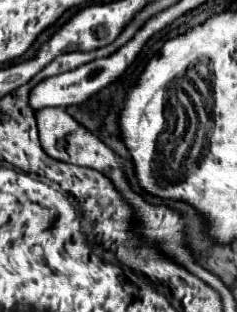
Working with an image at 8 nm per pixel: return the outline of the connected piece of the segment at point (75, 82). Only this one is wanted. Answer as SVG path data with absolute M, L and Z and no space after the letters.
M139 30L133 40L129 40L125 46L121 46L121 50L113 52L111 56L97 58L97 60L87 62L87 64L83 64L83 66L79 66L75 70L45 78L37 86L33 86L33 90L29 92L29 104L33 106L33 110L41 110L41 108L49 108L49 106L51 108L67 108L67 106L85 102L89 96L93 96L101 88L105 88L113 80L117 80L127 70L127 66L135 60L135 56L137 56L137 52L141 50L143 44L145 44L145 30Z

